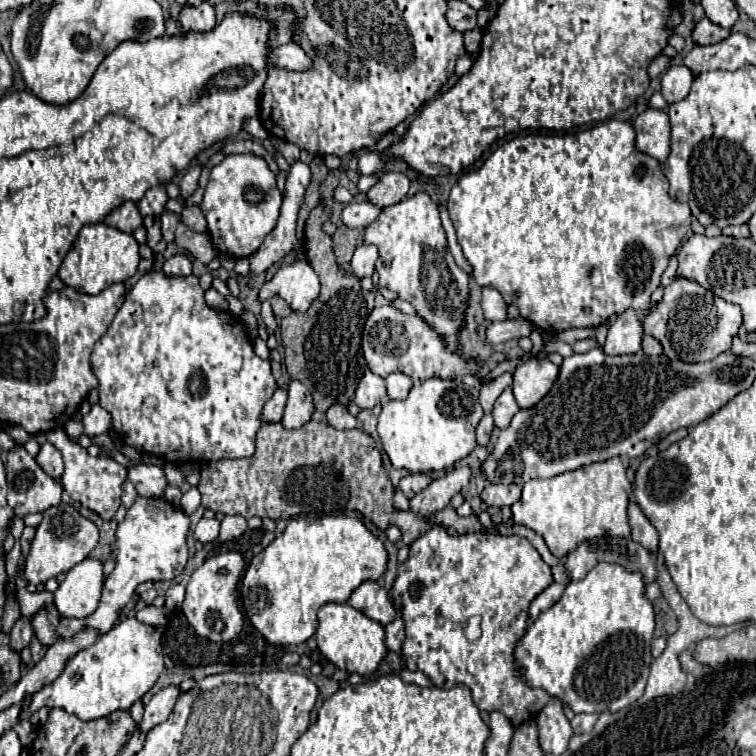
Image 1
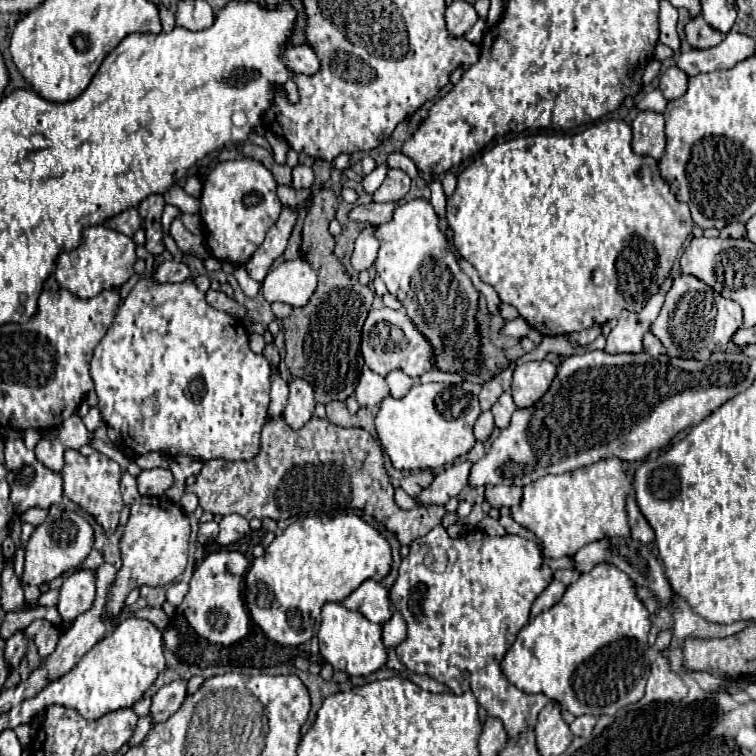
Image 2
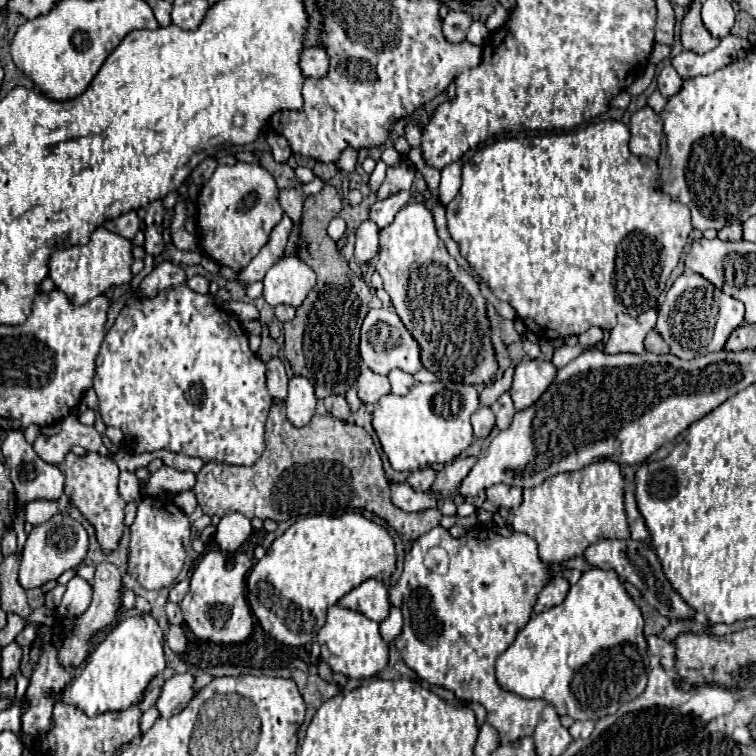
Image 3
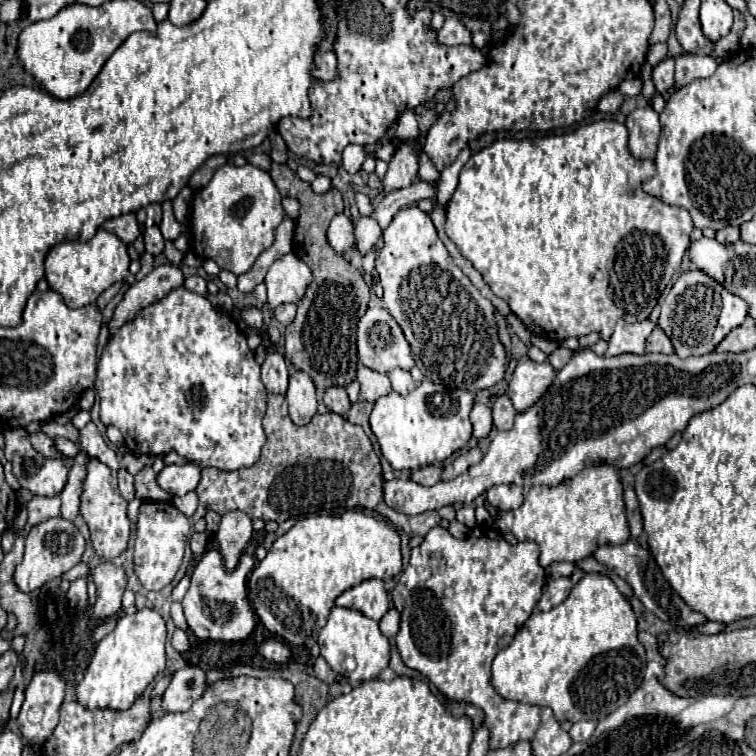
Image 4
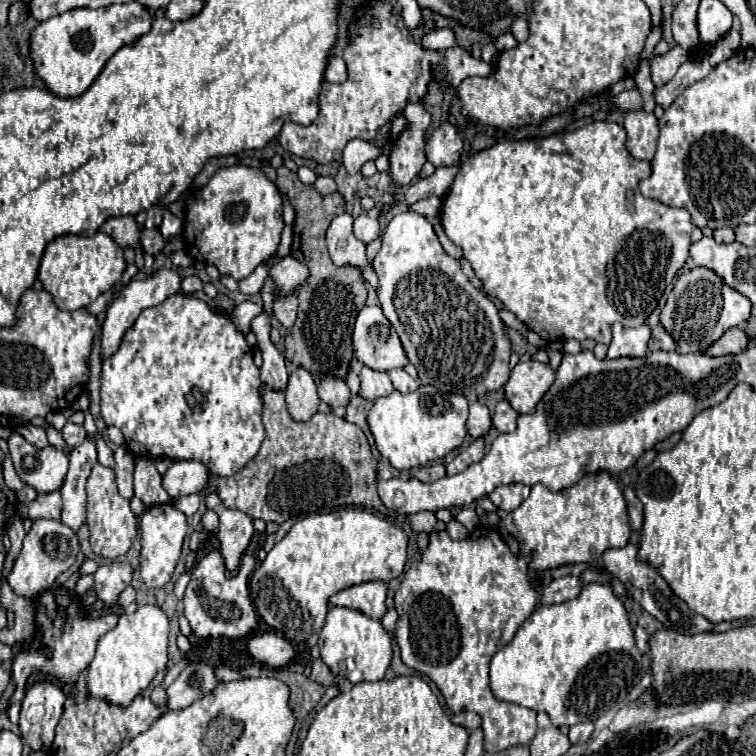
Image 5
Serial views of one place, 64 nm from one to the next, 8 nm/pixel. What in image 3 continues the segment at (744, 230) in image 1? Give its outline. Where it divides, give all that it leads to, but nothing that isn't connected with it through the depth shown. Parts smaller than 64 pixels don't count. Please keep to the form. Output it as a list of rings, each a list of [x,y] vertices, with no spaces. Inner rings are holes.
[[[726,224],[726,228],[722,228],[718,232],[720,240],[740,240],[742,238],[742,224]]]

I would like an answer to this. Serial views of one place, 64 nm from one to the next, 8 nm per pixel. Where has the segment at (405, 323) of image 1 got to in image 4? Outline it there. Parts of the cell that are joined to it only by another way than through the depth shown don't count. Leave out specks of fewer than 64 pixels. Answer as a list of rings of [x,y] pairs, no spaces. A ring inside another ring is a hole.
[[[368,308],[358,322],[358,360],[376,372],[392,372],[394,368],[414,368],[414,356],[402,328],[384,308]]]

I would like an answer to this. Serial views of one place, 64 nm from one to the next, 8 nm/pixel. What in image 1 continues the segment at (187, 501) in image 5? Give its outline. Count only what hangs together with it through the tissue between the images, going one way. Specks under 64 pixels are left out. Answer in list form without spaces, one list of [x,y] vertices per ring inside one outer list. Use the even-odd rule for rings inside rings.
[[[192,486],[188,492],[184,492],[182,494],[182,500],[180,500],[180,510],[184,512],[184,514],[192,514],[192,512],[196,512],[196,508],[200,506],[200,492],[198,492],[198,488],[196,486]]]

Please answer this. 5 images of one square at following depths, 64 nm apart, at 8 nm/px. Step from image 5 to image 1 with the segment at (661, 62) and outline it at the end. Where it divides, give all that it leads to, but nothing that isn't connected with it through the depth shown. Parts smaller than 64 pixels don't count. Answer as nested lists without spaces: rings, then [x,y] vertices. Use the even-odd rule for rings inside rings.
[[[684,64],[670,66],[666,74],[662,76],[662,96],[666,98],[666,102],[674,104],[674,102],[684,100],[690,92],[692,80],[694,80],[694,74]]]

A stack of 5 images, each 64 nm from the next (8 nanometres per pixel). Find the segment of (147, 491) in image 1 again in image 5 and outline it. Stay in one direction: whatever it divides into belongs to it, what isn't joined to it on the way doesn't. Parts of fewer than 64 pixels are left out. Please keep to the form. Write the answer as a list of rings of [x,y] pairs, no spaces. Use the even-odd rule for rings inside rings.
[[[174,460],[162,474],[162,486],[172,500],[200,492],[206,486],[208,468],[192,460]]]

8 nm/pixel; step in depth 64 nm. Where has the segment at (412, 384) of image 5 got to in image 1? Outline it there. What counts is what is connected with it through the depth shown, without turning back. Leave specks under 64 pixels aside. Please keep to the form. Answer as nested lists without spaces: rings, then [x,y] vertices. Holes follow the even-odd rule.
[[[396,372],[396,374],[390,374],[386,378],[386,390],[388,390],[388,398],[392,400],[404,400],[408,396],[412,388],[412,378],[408,378],[406,374],[402,372]]]

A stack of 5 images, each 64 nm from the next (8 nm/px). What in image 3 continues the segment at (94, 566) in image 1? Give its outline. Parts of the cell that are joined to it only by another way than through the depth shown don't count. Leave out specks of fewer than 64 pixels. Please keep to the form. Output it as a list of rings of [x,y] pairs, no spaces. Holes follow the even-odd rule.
[[[74,576],[66,584],[66,592],[62,596],[62,604],[58,606],[58,610],[64,618],[76,618],[82,612],[86,612],[90,602],[92,602],[92,586],[84,578]]]

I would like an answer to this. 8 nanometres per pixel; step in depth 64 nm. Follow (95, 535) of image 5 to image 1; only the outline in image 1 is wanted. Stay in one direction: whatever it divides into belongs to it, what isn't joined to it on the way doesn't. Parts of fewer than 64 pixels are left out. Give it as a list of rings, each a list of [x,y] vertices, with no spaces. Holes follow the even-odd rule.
[[[54,428],[54,432],[48,432],[46,438],[62,452],[64,458],[64,474],[62,474],[62,486],[70,494],[72,500],[80,502],[82,506],[98,512],[104,520],[114,520],[114,514],[120,506],[120,494],[122,494],[122,484],[126,480],[126,468],[114,462],[112,458],[104,456],[90,456],[86,448],[72,444],[62,428]]]

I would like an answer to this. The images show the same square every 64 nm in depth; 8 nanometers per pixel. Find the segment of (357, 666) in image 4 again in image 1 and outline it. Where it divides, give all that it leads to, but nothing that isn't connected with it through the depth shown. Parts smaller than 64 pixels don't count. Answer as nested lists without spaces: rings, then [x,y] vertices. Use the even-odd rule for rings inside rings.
[[[324,604],[318,610],[318,628],[316,628],[318,650],[340,670],[356,672],[360,676],[372,674],[382,658],[386,656],[384,644],[384,626],[370,620],[360,610],[348,604]]]

